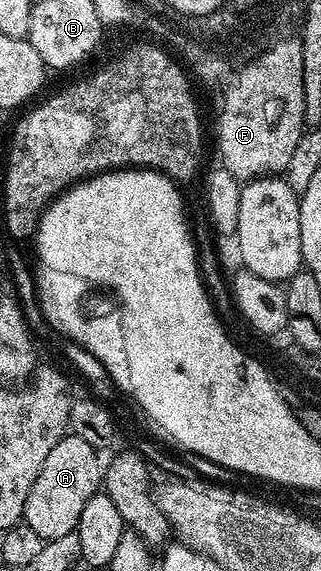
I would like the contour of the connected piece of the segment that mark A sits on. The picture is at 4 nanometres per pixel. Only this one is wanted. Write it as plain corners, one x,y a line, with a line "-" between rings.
74,433
64,435
57,445
49,452
49,457
45,457
45,465
41,465
41,473
37,473
37,481
33,481
33,489
29,489
29,497
25,499
25,509
23,510
22,522
29,525
29,529
37,532
37,537
43,540
56,539
66,535
76,534
81,512
85,509
85,504
89,497
93,497
100,490
103,482
104,464
99,464
100,452
85,437
77,437

